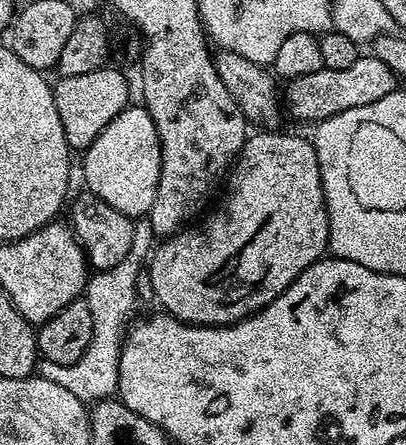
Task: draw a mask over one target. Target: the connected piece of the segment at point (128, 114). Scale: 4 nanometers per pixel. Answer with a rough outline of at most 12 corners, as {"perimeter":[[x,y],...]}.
{"perimeter":[[129,106],[83,153],[84,180],[106,206],[147,217],[160,140]]}

